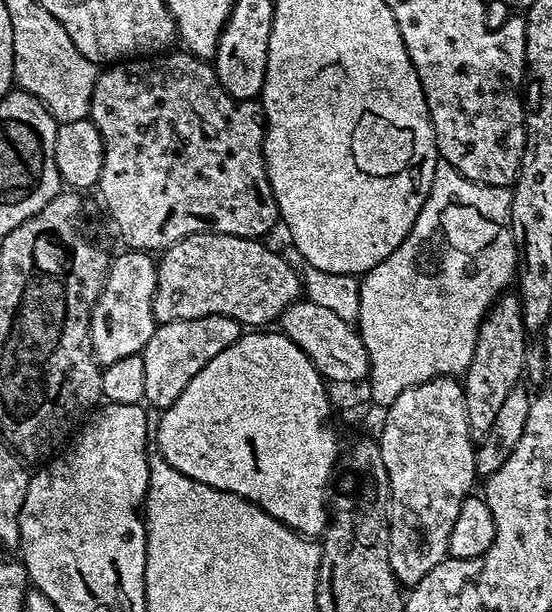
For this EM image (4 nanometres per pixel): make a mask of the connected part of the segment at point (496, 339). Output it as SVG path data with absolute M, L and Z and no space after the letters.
M502 294L493 301L489 311L485 313L485 319L481 321L475 354L471 354L469 369L463 373L467 422L474 437L483 437L487 430L491 430L507 394L518 387L520 380L517 379L522 379L525 370L526 347L527 333L521 313L521 301L516 295Z

